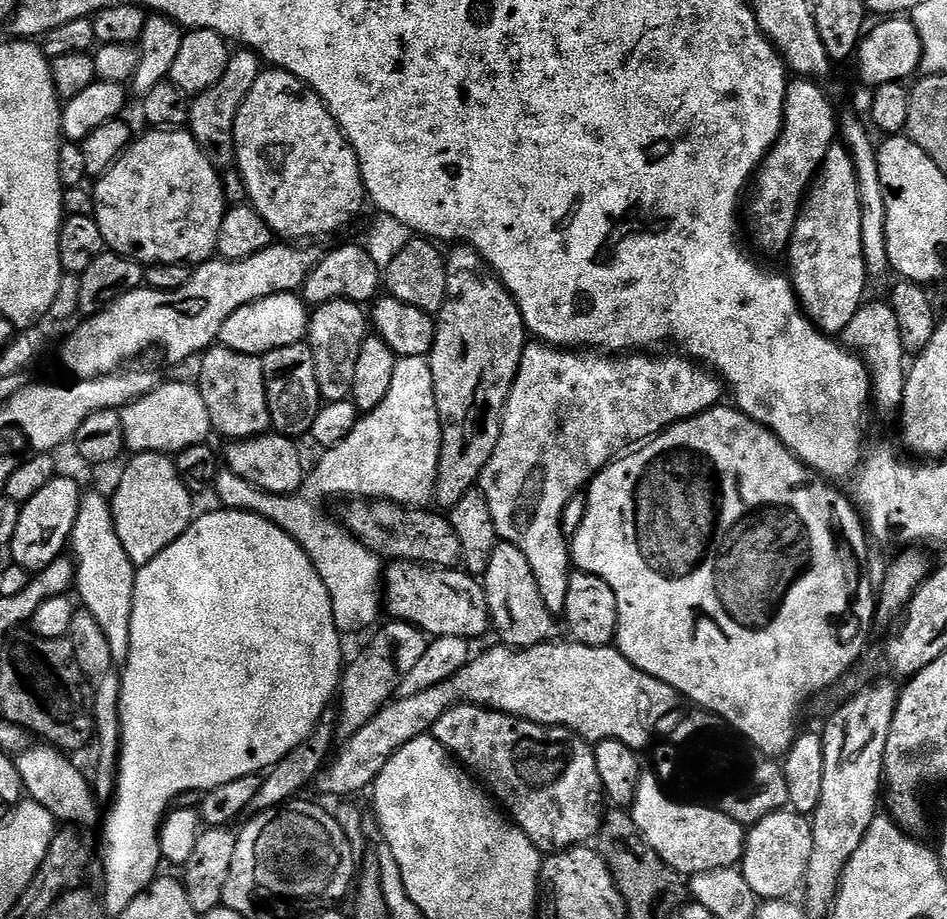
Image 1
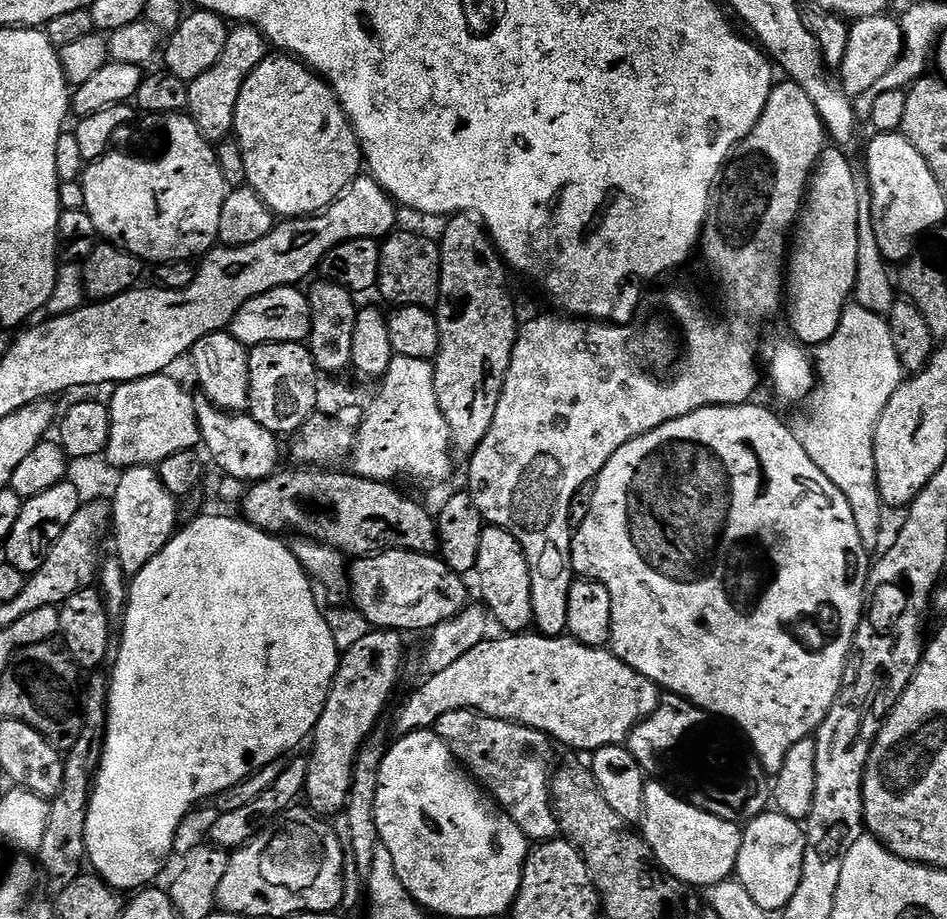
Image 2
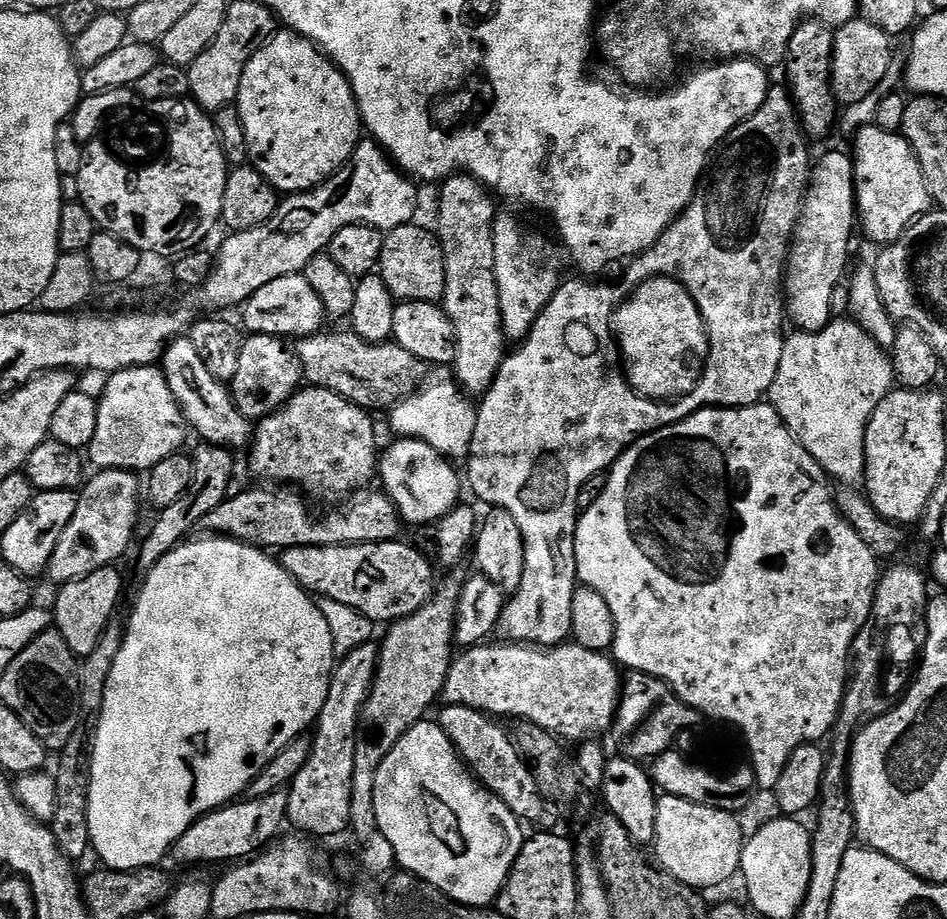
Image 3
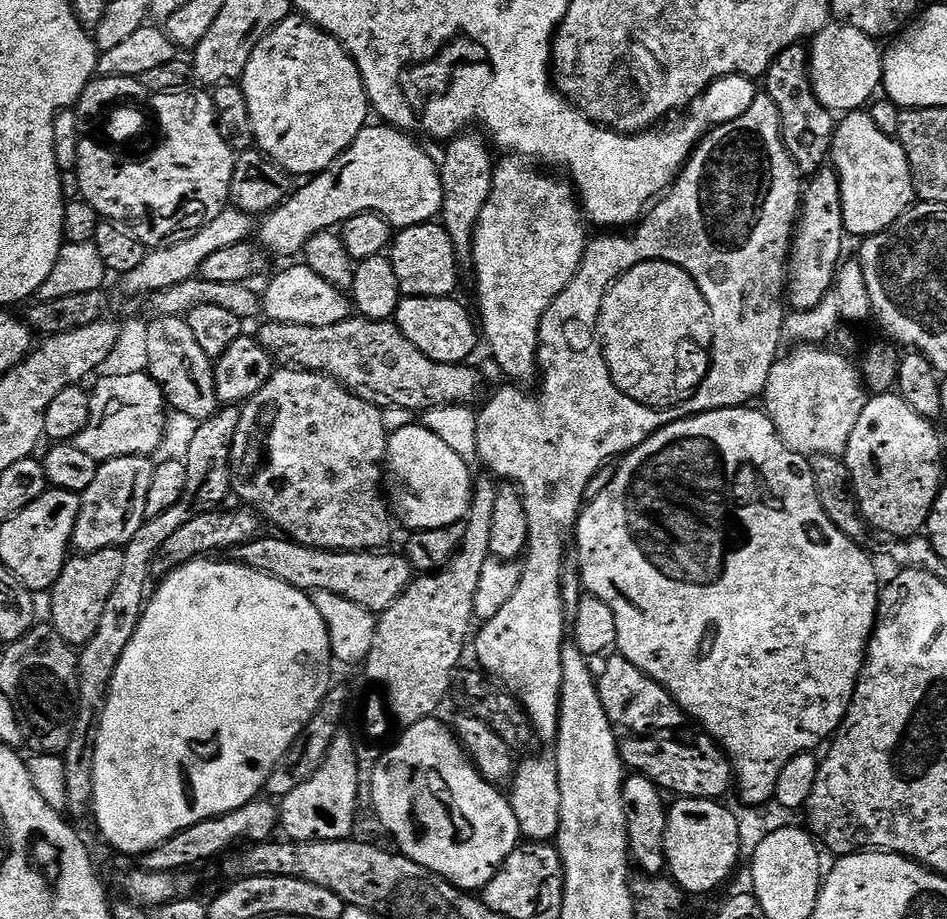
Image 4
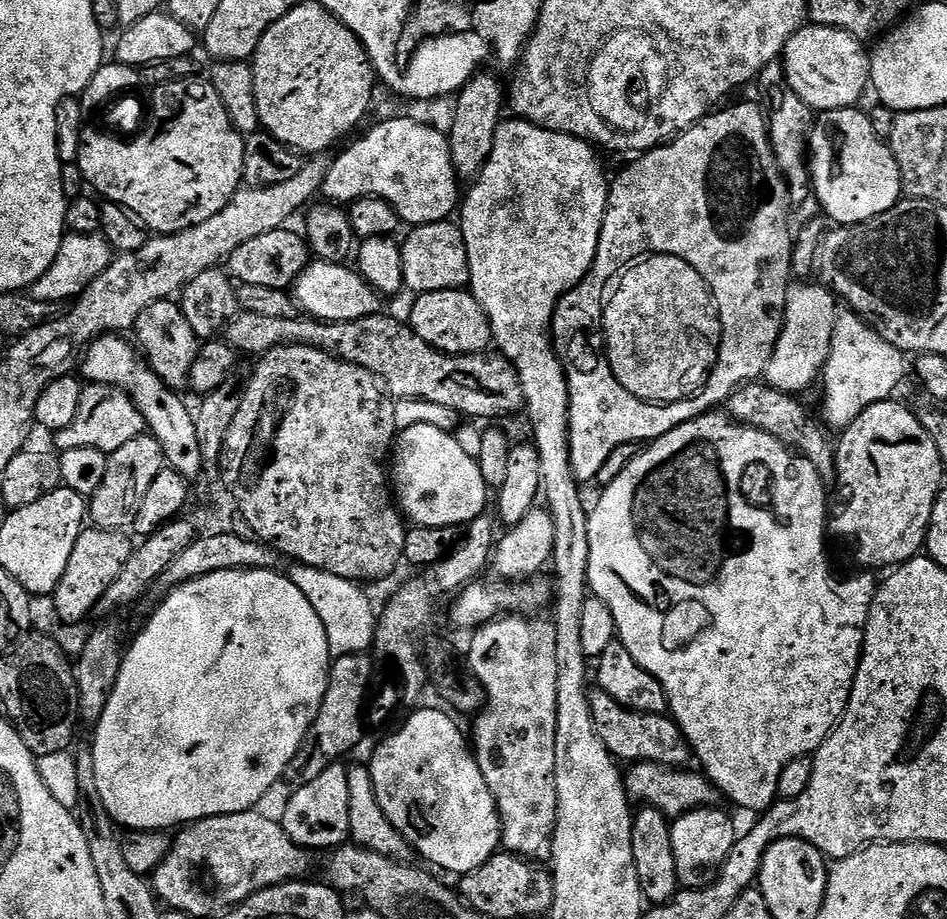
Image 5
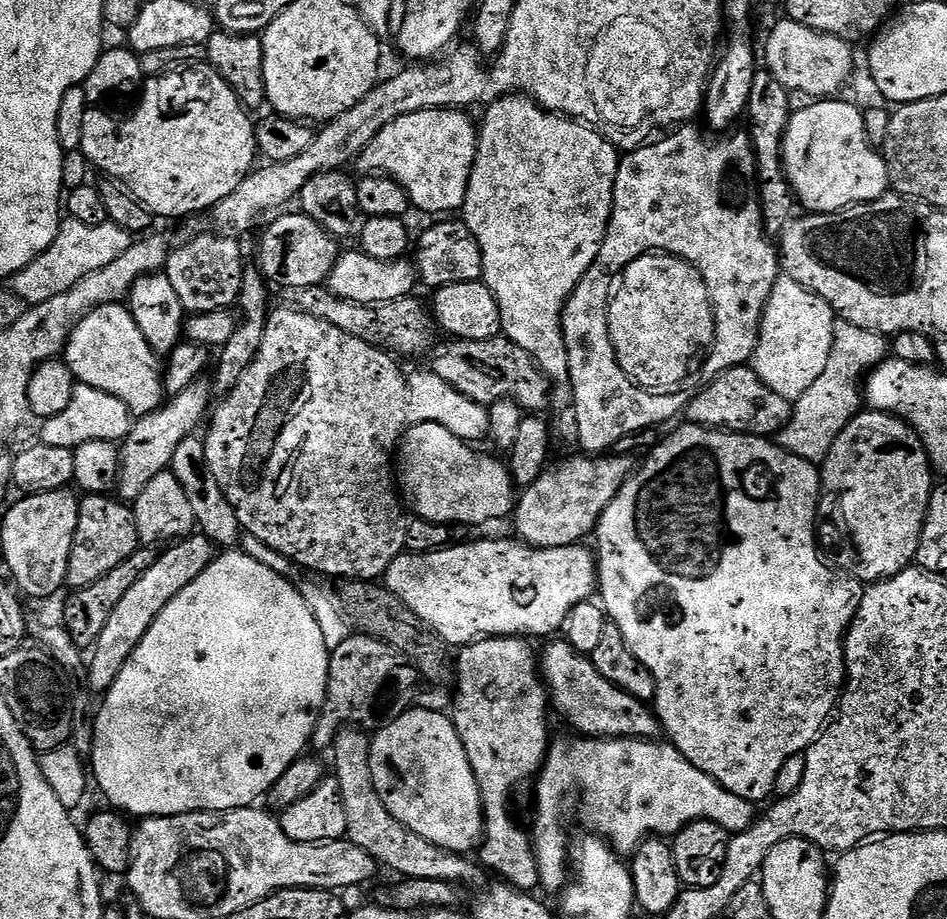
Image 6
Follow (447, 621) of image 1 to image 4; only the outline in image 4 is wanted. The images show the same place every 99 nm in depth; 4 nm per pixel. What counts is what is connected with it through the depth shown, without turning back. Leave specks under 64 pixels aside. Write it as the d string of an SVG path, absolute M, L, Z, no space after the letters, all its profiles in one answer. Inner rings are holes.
M261 534L231 549L230 556L235 563L244 564L250 570L258 570L275 580L286 582L299 592L330 592L358 602L377 614L390 605L408 588L414 579L414 569L403 555L395 556L392 550L374 552L327 552L321 548L302 546L280 534Z

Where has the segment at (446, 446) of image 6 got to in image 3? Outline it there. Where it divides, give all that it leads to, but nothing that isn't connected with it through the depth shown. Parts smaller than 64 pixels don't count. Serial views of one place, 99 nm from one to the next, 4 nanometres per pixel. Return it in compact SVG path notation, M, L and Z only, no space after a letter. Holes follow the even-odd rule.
M407 438L393 439L388 449L383 449L378 460L378 480L383 491L400 511L401 517L412 524L431 526L442 519L451 508L457 507L462 480L456 477L453 461L441 456L429 444Z

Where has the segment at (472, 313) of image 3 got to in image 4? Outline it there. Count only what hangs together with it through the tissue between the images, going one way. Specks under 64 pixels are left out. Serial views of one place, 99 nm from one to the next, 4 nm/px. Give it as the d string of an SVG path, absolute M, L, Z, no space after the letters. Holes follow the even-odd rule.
M476 130L461 132L459 136L454 136L447 141L443 148L444 161L441 159L438 164L442 182L442 210L439 219L443 223L446 234L450 234L450 242L454 242L456 257L464 262L471 257L476 223L482 214L482 206L486 206L486 198L490 198L494 171L493 149L489 141Z

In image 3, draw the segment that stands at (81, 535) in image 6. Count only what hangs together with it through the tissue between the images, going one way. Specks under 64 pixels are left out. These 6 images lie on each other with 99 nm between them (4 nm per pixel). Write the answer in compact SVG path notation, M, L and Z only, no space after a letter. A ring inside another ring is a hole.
M109 566L102 570L94 570L94 574L86 574L77 580L69 580L59 585L57 602L54 609L54 628L62 634L66 646L77 658L83 658L94 654L98 642L102 642L102 634L107 630L108 625L113 623L116 607L120 604L120 595L124 592L124 580L120 577L119 567Z

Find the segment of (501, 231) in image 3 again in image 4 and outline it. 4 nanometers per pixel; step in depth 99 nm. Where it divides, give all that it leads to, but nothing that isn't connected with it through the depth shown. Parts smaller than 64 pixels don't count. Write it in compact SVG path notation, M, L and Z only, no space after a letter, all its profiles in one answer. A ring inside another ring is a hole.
M520 158L504 159L508 160L501 164L499 161L492 173L490 198L486 198L486 206L482 206L482 214L476 223L470 264L476 267L476 300L480 303L478 320L482 325L483 339L484 336L488 339L488 348L497 366L512 379L509 381L524 382L520 380L537 379L540 323L552 300L558 298L558 294L562 294L564 287L576 276L590 236L584 233L586 217L578 193L567 179L547 171L528 172L524 165L527 163Z

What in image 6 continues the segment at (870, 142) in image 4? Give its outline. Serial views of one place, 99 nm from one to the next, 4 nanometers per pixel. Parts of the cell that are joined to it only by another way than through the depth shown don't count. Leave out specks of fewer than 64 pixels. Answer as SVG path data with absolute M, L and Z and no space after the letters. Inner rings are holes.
M820 98L808 102L805 108L797 107L784 131L784 175L792 187L795 199L805 204L812 214L840 212L854 204L877 200L889 191L888 167L883 155L872 147L864 132L864 113L858 107L847 104L844 98Z

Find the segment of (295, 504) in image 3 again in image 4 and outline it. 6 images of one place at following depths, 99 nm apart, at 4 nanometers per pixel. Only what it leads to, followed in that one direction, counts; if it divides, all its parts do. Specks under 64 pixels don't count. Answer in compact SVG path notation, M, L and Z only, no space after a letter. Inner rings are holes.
M247 506L236 507L240 508L234 509L233 512L217 510L198 514L198 518L190 518L190 522L186 522L186 526L181 526L170 538L166 538L166 542L162 542L162 550L158 550L152 563L153 577L163 578L190 560L198 560L209 554L225 553L227 550L237 548L261 535L261 517Z

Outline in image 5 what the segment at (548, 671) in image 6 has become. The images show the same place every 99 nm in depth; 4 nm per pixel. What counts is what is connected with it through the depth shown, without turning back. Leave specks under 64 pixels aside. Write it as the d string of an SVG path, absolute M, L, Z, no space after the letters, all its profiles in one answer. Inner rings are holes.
M599 690L588 693L590 714L594 718L596 736L602 738L606 750L617 761L643 762L661 764L667 768L683 769L687 760L693 759L692 749L688 747L688 739L680 732L671 715L646 714L624 708L610 694Z

